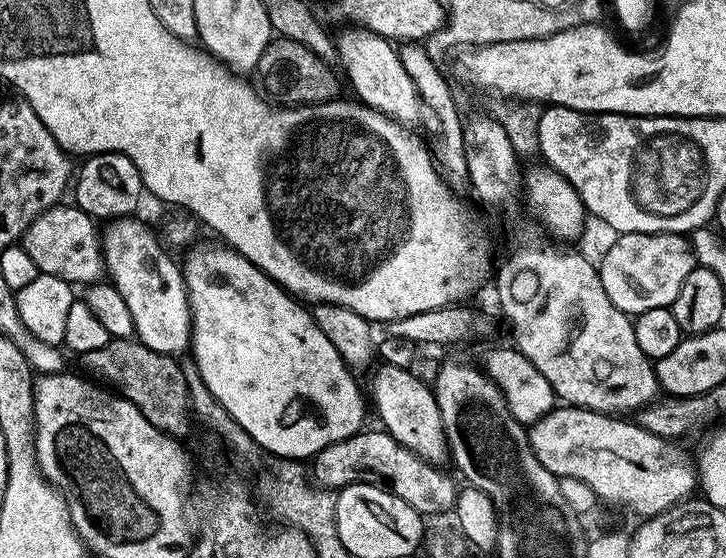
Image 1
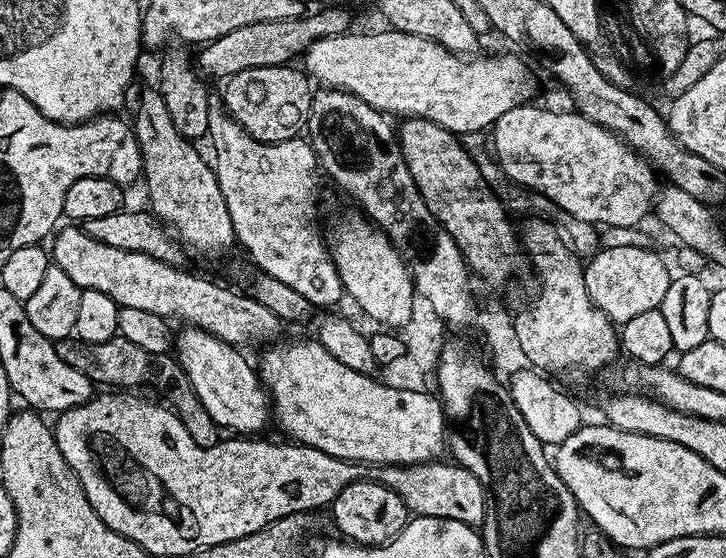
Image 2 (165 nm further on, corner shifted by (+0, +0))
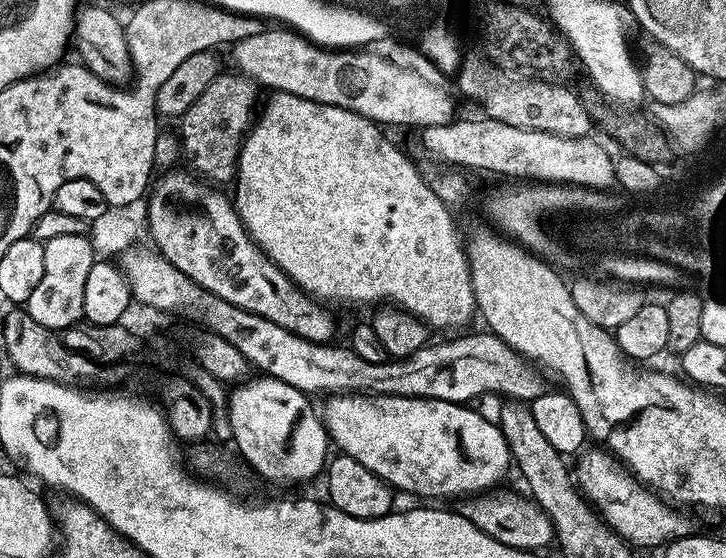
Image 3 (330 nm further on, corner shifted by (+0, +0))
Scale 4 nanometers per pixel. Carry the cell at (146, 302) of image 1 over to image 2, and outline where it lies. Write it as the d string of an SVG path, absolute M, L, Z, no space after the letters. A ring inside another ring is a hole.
M181 327L174 340L174 355L194 386L194 394L202 398L202 406L221 429L233 428L236 434L260 434L270 424L270 397L260 382L257 369L243 356L235 344L225 344L217 336L200 328Z

